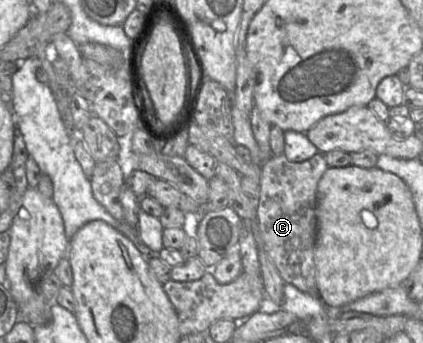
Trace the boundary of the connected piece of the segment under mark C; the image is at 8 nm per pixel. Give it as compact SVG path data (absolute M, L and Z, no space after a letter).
M318 152L302 162L291 162L284 154L271 156L261 166L257 222L265 250L284 283L313 297L318 296L314 246L316 242L316 204L318 183L328 168L325 153Z

